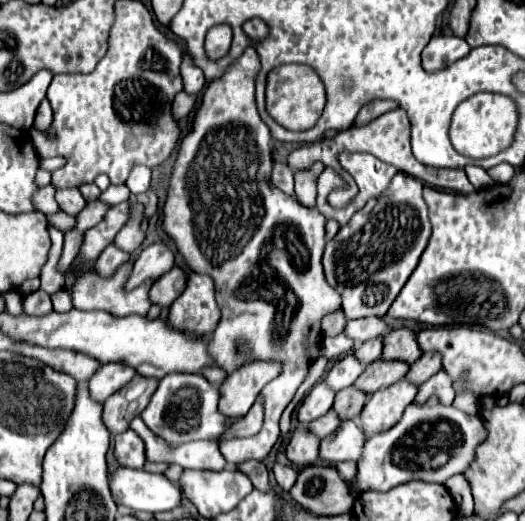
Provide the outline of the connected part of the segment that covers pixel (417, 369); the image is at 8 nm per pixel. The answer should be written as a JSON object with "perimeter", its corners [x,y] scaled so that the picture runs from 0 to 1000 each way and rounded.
{"perimeter":[[[811,676],[789,699],[781,699],[781,710],[777,710],[773,726],[785,737],[800,741],[800,737],[808,737],[815,726],[823,726],[838,710],[842,710],[842,683],[838,683],[838,676]]]}

